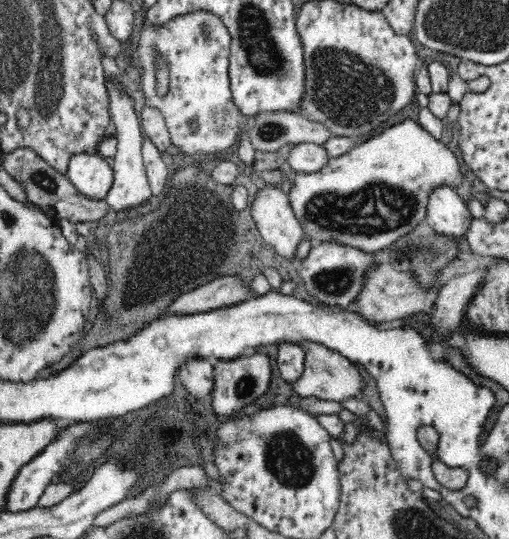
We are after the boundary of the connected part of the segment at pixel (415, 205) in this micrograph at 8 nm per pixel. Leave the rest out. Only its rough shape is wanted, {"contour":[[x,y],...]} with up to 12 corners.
{"contour":[[405,119],[295,173],[312,242],[381,251],[471,175]]}

